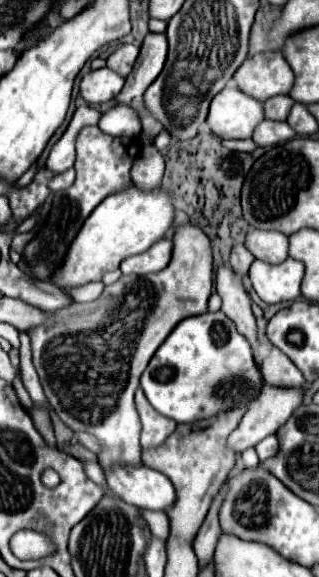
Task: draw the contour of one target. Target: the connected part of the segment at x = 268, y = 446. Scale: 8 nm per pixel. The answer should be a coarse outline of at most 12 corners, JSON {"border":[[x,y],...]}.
{"border":[[267,436],[255,450],[259,458],[275,456],[277,436]]}

